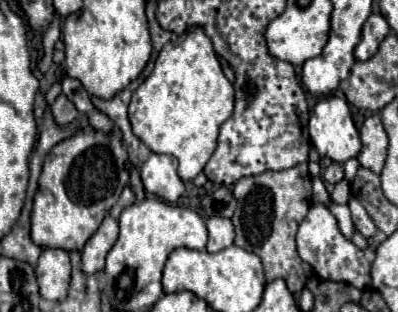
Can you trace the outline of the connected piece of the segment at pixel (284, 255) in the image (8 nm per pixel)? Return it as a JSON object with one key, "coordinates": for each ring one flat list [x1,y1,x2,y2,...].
{"coordinates":[[297,164,297,166,281,170,281,172,263,172,261,176,241,178,233,186,233,196,237,198,237,208,235,208,235,214,231,218,235,224,235,232,237,232,235,244,261,258,261,262,265,266,265,278,267,280,283,278,287,282,287,288,293,294,299,294,311,276,311,268,305,266,305,262,299,258,297,248,295,248,297,226,307,216,309,206,311,206,311,176,307,170,307,164]]}

